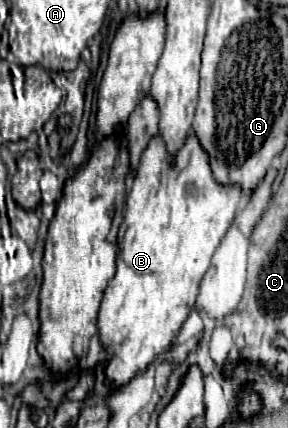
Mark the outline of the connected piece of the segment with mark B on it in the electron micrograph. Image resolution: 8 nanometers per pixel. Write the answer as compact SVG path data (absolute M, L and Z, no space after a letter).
M194 134L188 136L184 148L176 154L174 166L170 166L166 160L166 148L160 136L152 138L148 148L144 150L136 178L132 180L132 186L128 190L126 212L118 232L116 276L110 280L104 292L96 324L98 340L110 354L104 374L106 380L110 380L110 388L114 392L146 372L146 368L156 364L158 358L174 346L174 340L182 330L186 318L192 310L196 310L194 304L200 282L210 266L214 250L218 248L220 240L226 236L226 230L234 220L240 196L240 188L216 184L216 180L212 180L208 156L204 156L204 150L200 148Z

